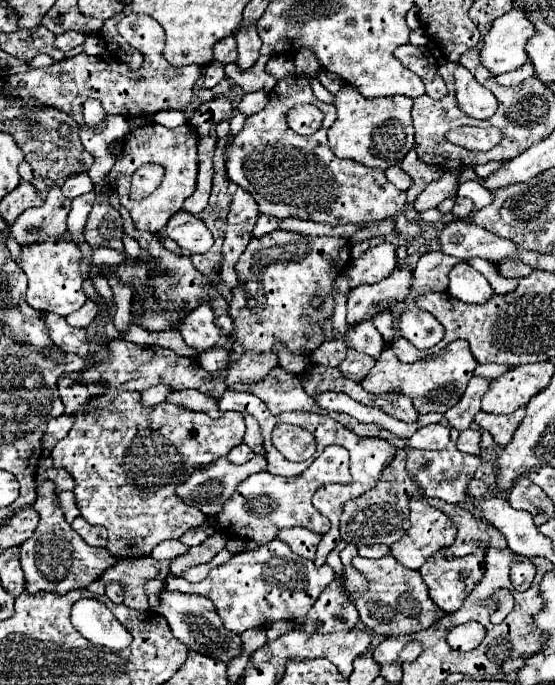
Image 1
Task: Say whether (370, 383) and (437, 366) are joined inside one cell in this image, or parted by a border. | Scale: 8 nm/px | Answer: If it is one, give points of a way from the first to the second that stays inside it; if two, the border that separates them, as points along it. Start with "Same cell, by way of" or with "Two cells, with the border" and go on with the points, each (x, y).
Same cell, by way of (403, 374)

